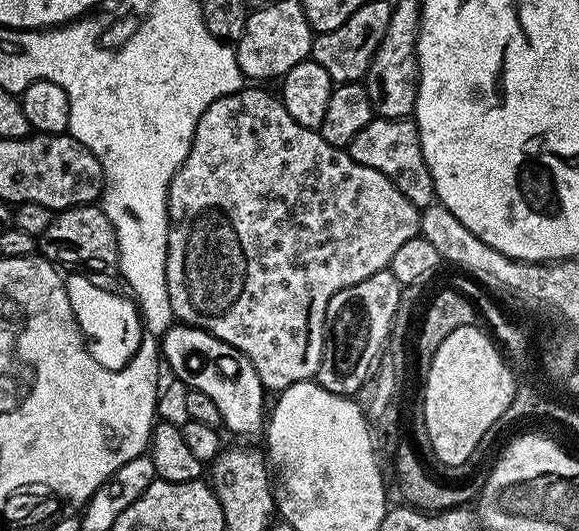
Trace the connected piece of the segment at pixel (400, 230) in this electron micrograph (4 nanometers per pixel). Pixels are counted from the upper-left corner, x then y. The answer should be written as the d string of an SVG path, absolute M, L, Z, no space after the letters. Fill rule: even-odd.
M243 88L237 90L235 94L225 94L223 98L217 98L216 101L203 112L200 116L200 120L196 124L196 132L194 133L192 144L190 145L190 151L184 160L184 164L175 172L173 180L170 181L170 193L166 199L166 210L170 214L170 239L168 240L168 248L166 249L166 279L168 280L168 296L172 304L172 312L179 323L188 326L199 326L200 329L207 330L213 338L224 340L224 344L228 344L232 348L239 350L244 356L248 356L252 368L256 368L256 372L260 376L263 387L270 392L281 392L297 382L309 382L317 375L318 369L320 368L322 353L324 352L328 300L332 300L332 296L336 296L336 292L340 292L352 284L360 284L360 280L364 280L376 272L387 269L392 260L392 256L396 256L396 251L399 250L400 244L404 244L404 240L408 240L409 238L419 237L418 215L420 210L419 207L412 205L412 203L405 198L400 190L392 184L392 180L388 180L388 176L384 176L384 172L376 172L376 168L368 168L364 164L356 164L356 160L352 160L350 153L345 149L328 144L328 140L324 140L317 130L309 130L300 124L296 124L296 120L292 120L292 116L288 116L288 112L284 108L281 97L274 95L273 98L268 91L262 90L266 88L254 89L258 90Z

